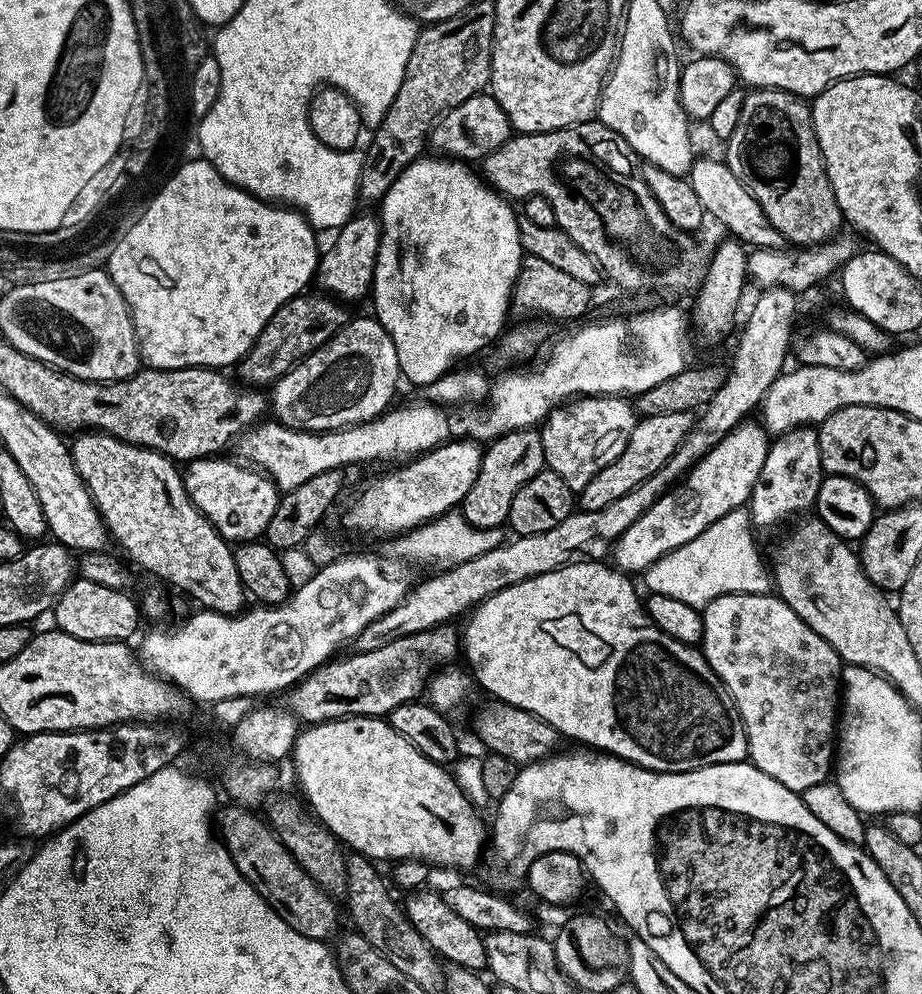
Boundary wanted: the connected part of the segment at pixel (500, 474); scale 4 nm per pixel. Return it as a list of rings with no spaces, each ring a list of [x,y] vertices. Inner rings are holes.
[[[535,427],[519,428],[491,441],[484,448],[478,478],[474,478],[474,486],[470,486],[462,505],[466,522],[475,528],[500,528],[507,525],[514,494],[518,494],[523,484],[530,482],[534,474],[545,471],[545,468],[542,438]]]

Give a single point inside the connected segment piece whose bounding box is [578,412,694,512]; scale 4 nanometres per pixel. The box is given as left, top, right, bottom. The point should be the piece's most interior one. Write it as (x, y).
(653, 441)

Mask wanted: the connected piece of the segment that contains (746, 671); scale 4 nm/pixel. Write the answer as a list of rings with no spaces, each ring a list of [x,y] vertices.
[[[728,593],[725,596],[714,598],[702,609],[704,618],[704,638],[702,641],[702,651],[706,662],[718,674],[718,678],[726,686],[728,693],[732,695],[732,701],[736,703],[738,714],[744,723],[746,738],[748,739],[748,760],[762,774],[770,774],[782,786],[786,786],[792,792],[804,793],[810,790],[810,786],[818,786],[829,779],[834,768],[834,745],[838,740],[838,705],[842,700],[842,661],[837,652],[830,646],[830,642],[823,640],[817,632],[810,630],[786,601],[780,599],[779,595],[758,593]]]

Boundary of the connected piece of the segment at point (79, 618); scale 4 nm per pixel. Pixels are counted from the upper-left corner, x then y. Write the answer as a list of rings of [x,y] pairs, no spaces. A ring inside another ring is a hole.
[[[73,579],[67,590],[56,599],[55,627],[79,640],[123,640],[131,641],[140,628],[142,608],[128,597],[127,591],[110,590],[110,586],[98,586],[98,582]]]

